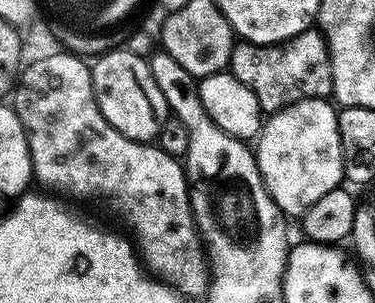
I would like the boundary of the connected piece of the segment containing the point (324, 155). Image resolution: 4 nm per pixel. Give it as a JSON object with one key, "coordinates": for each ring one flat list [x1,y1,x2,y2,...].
{"coordinates":[[299,99,267,116,254,154,262,181,285,216,303,216,314,201,345,182,337,114,328,99]]}

